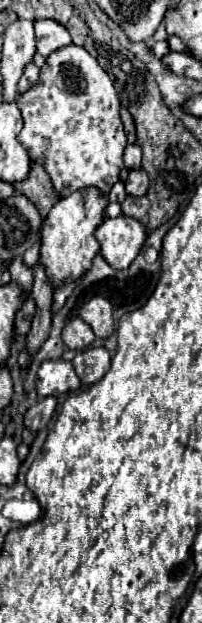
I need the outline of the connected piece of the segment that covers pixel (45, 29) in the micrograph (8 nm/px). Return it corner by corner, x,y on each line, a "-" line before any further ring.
52,19
34,21
34,29
36,29
38,53
42,53
44,57
48,57
54,51
58,51
62,47
68,47
72,43
70,33
60,23
56,23

